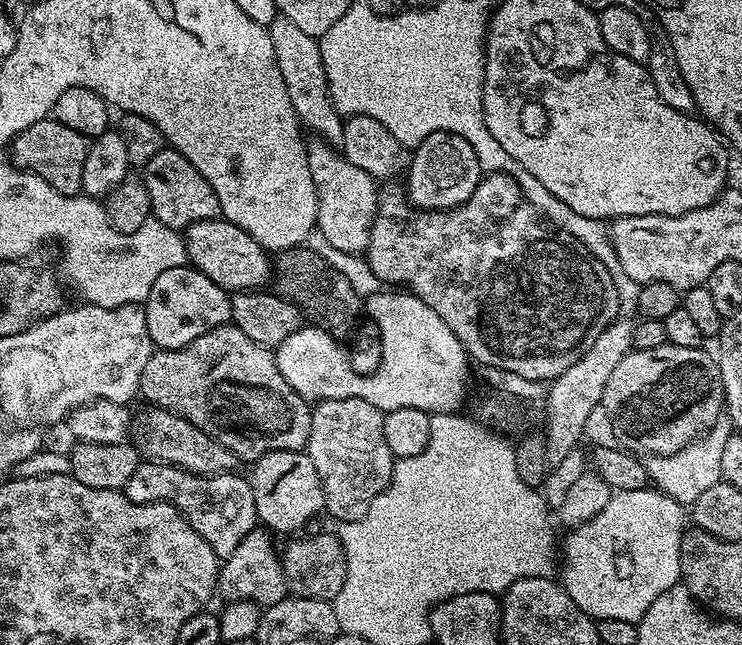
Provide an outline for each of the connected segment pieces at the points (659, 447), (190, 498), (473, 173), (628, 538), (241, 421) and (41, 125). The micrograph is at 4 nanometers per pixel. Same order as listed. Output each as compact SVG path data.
M666 343L650 350L638 348L625 354L607 379L602 401L606 414L610 414L610 422L614 422L614 434L619 447L633 454L665 456L682 450L693 440L711 432L725 411L724 387L715 355L711 351L704 351L703 347L687 348Z
M148 460L134 470L134 475L130 482L122 489L124 496L130 498L130 502L135 504L153 504L163 500L165 504L172 504L188 519L190 526L210 542L210 550L218 557L234 554L234 549L238 547L238 542L250 534L252 528L257 527L256 503L254 502L254 490L247 475L240 476L236 472L223 472L220 476L196 476L192 472L187 472L185 468L179 468L173 464L162 464L159 460Z
M435 132L417 144L411 153L412 165L408 168L408 203L414 208L438 212L465 204L479 186L482 173L478 156L466 138L453 132Z
M649 486L642 490L613 492L610 502L606 502L606 506L602 506L602 510L598 514L594 514L594 518L590 518L590 522L579 524L577 528L571 529L567 533L569 536L565 540L563 537L562 576L564 572L564 577L562 577L562 583L566 594L570 594L570 598L574 598L576 605L595 621L602 618L622 618L622 622L636 624L646 614L646 610L650 610L650 606L654 606L654 598L658 598L658 594L666 594L666 590L673 588L680 580L680 547L686 531L684 520L686 524L686 512L680 503L655 487Z
M231 322L202 334L202 338L194 338L194 342L185 348L153 351L142 370L139 395L145 396L149 405L178 414L198 426L198 430L206 430L210 438L222 442L226 450L244 462L255 462L274 450L298 452L308 447L312 421L309 401L303 400L286 378L282 378L273 349L263 348L258 342L246 338L246 334Z
M55 118L39 120L34 126L26 126L22 134L12 139L10 145L10 159L18 168L25 172L33 172L41 176L54 190L67 196L74 196L80 192L82 186L82 166L86 166L89 137L83 136L77 130L64 126Z

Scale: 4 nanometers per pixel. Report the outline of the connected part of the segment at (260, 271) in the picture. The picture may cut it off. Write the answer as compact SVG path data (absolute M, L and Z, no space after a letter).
M223 218L203 220L191 224L183 229L184 245L188 255L188 264L198 269L210 282L218 282L230 294L260 290L269 283L274 272L274 264L269 253L261 248L246 230L234 226L230 221Z

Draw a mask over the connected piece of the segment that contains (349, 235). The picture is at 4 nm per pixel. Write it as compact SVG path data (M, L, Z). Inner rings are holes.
M320 138L307 145L310 174L316 191L316 228L318 236L336 252L360 252L368 247L370 230L376 217L378 184L366 170L358 170L335 147Z

